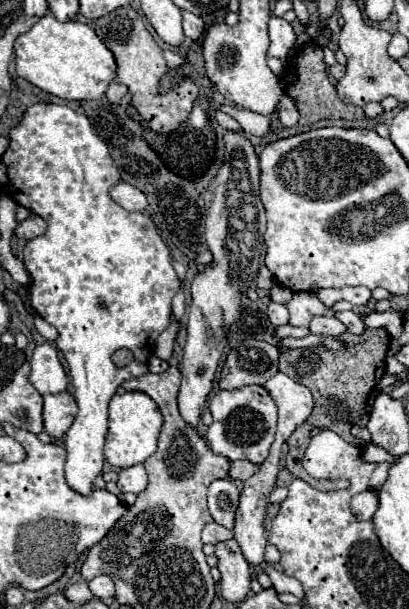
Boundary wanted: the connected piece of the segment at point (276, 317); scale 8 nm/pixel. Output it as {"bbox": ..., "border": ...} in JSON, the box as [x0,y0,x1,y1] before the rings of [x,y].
{"bbox":[267,303,289,325],"border":[[[271,303],[269,309],[267,309],[267,315],[269,315],[269,321],[273,325],[287,325],[289,323],[289,311],[285,305],[279,305],[279,303]]]}

